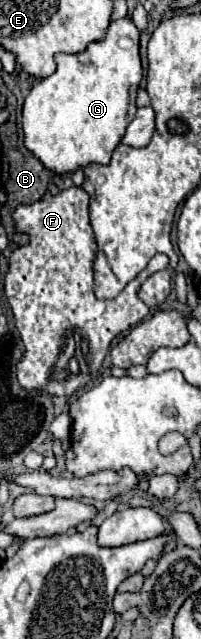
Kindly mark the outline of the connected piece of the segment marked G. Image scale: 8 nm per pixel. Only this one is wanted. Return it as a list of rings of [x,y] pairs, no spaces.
[[[124,17],[112,21],[108,25],[104,39],[96,43],[88,43],[88,47],[82,53],[56,55],[56,71],[32,87],[22,109],[24,145],[50,171],[64,175],[64,173],[72,173],[78,167],[86,167],[90,163],[106,165],[110,161],[128,123],[136,115],[136,91],[142,81],[142,63],[140,63],[138,49],[140,49],[140,31],[132,23],[132,19]]]

